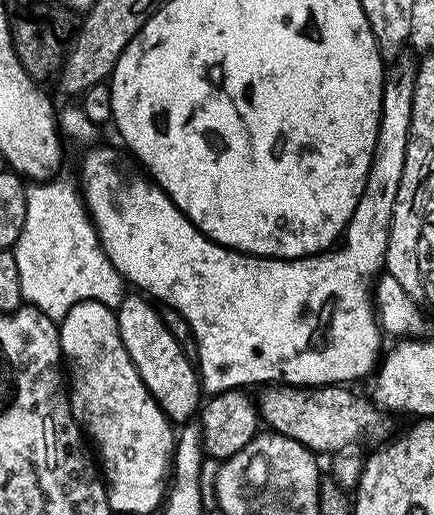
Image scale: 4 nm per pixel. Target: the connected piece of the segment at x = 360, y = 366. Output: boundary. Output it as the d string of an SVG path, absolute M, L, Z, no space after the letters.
M400 60L398 63L400 65L390 66L389 72L386 74L384 83L383 83L383 110L381 111L381 123L379 124L379 134L377 135L377 143L375 144L375 150L373 151L373 159L371 160L371 166L369 167L369 175L367 176L367 182L365 183L365 191L361 191L361 195L359 196L359 202L357 203L357 207L353 211L353 215L351 216L351 221L348 223L345 230L345 240L338 247L332 248L330 251L326 253L317 253L313 257L296 257L294 259L280 259L277 257L253 257L250 253L238 253L236 249L226 249L224 245L219 245L215 241L210 241L203 232L200 231L196 225L193 224L187 218L187 216L178 209L174 203L167 198L166 193L163 192L162 189L159 188L158 185L152 183L142 172L134 173L131 170L132 162L128 160L126 156L122 157L121 154L118 153L115 149L91 149L87 154L83 157L83 166L79 169L79 177L78 180L81 182L81 192L83 194L83 201L87 205L87 212L91 214L91 220L95 223L95 230L99 232L99 242L101 243L101 247L107 253L108 259L113 263L113 267L117 270L117 272L123 276L124 282L136 285L136 290L142 291L148 298L154 299L156 302L171 305L175 308L175 310L181 315L185 315L185 319L191 325L191 330L193 331L193 335L195 336L195 342L197 343L197 347L199 348L199 360L197 362L197 372L201 378L201 389L204 394L214 395L216 393L223 393L227 389L243 389L244 387L251 387L247 385L259 385L258 387L266 386L268 383L282 383L284 385L293 385L296 387L339 387L344 383L351 383L347 381L355 381L358 377L367 377L370 378L372 374L376 372L377 366L381 361L381 352L379 353L379 348L383 345L383 340L385 340L384 334L381 332L379 328L379 318L373 308L373 286L376 284L377 278L384 272L383 264L385 263L385 247L389 243L389 219L393 219L393 202L397 200L397 187L401 184L401 171L405 167L405 143L409 139L409 111L413 107L413 83L415 82L415 70L416 66L414 64L411 65L407 61Z

